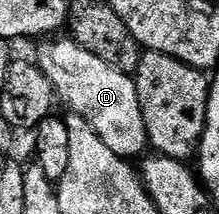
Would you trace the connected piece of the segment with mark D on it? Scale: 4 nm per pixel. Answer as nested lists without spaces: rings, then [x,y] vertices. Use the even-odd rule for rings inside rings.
[[[55,43],[47,47],[37,58],[38,66],[43,68],[55,88],[55,94],[72,107],[74,114],[95,130],[113,153],[124,157],[142,156],[148,150],[147,130],[143,120],[143,110],[139,104],[139,94],[134,78],[126,71],[110,67],[101,57],[89,53],[81,44]]]

